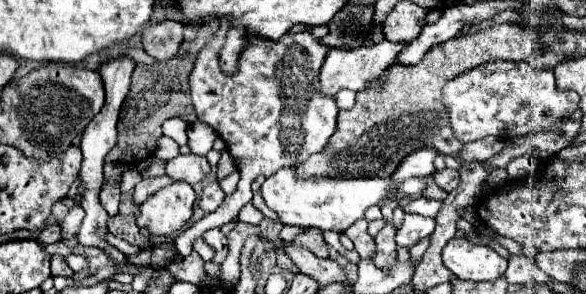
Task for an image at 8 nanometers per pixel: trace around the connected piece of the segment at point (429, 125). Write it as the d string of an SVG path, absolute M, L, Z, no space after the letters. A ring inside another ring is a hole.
M496 24L490 26L486 30L480 30L476 34L464 34L464 36L456 36L444 44L438 44L434 48L430 48L426 52L426 56L422 58L422 62L414 64L414 66L402 66L402 64L394 64L388 70L388 80L384 84L384 88L378 88L376 84L372 84L368 90L362 90L356 96L356 106L348 112L340 112L338 114L338 126L336 126L336 134L332 134L328 146L310 156L306 162L298 164L296 170L300 176L310 178L310 176L320 176L320 174L332 174L334 178L370 178L370 176L392 176L392 172L400 166L400 162L420 150L420 148L436 148L442 154L456 154L462 144L456 140L456 136L452 134L450 128L450 118L446 118L448 108L442 104L442 88L448 80L456 78L458 74L464 74L480 64L486 62L494 62L494 60L528 60L530 54L532 58L540 56L544 50L542 46L542 36L536 34L534 30L520 26L520 24Z

